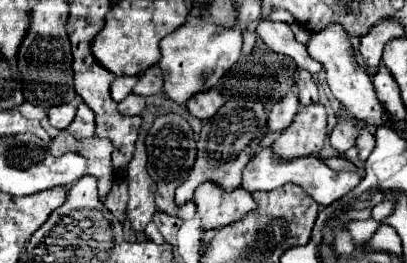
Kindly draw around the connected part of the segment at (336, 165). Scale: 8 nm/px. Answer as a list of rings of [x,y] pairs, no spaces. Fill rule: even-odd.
[[[326,157],[322,159],[322,163],[326,163],[330,169],[336,169],[336,171],[346,171],[346,169],[356,169],[354,163],[346,161],[344,157]]]

